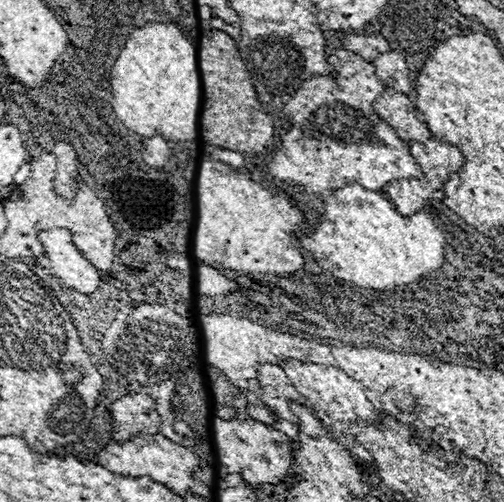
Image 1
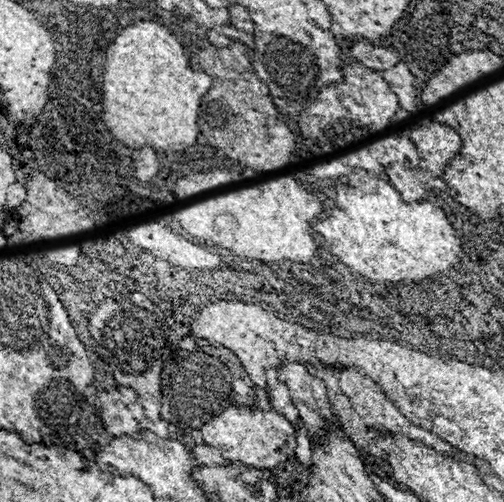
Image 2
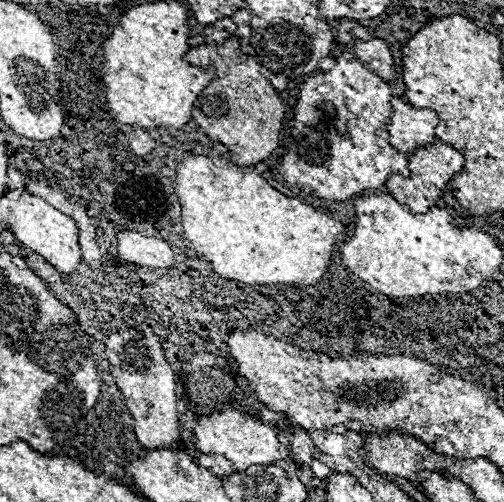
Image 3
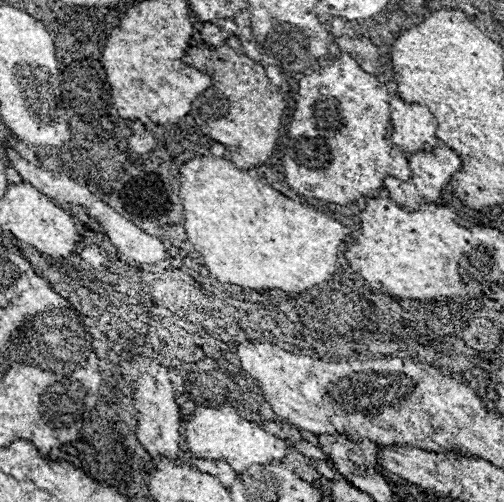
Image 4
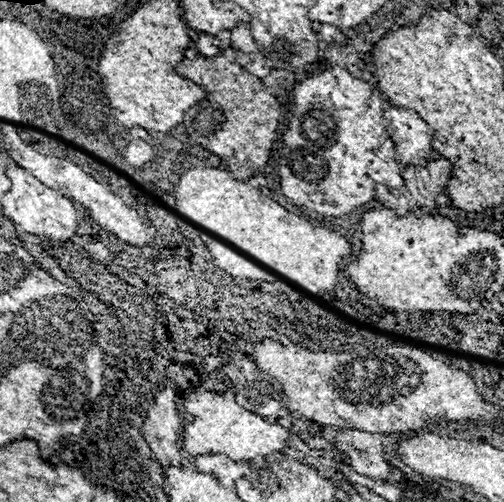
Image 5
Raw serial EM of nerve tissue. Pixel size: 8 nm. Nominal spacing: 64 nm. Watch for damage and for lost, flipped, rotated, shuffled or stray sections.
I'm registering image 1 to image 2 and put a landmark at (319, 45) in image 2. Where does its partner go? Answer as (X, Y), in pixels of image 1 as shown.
(303, 36)

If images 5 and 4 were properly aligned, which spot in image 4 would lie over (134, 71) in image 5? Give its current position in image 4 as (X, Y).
(139, 61)

